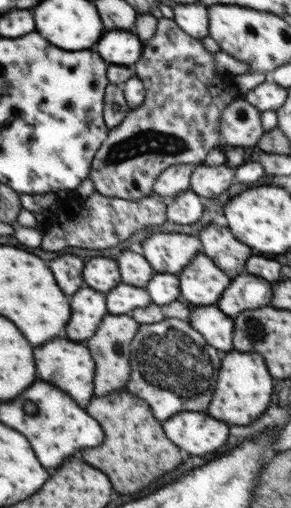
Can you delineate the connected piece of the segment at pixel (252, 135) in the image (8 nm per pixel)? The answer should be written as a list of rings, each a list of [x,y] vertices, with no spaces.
[[[244,97],[236,98],[222,111],[220,118],[221,145],[230,144],[232,147],[239,149],[256,149],[256,144],[258,144],[258,141],[264,134],[265,132],[261,122],[261,112],[246,101]]]

